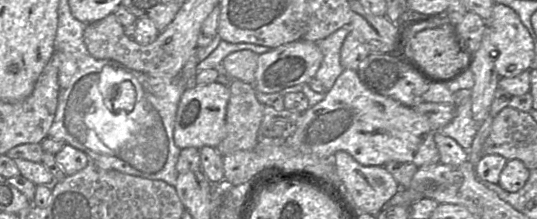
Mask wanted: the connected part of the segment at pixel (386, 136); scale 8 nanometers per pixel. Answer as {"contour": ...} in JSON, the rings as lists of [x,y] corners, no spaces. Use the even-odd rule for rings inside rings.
{"contour":[[[344,69],[325,98],[301,114],[295,129],[284,141],[294,150],[320,159],[332,159],[337,151],[345,151],[364,166],[384,166],[398,161],[413,163],[419,168],[440,162],[434,141],[436,131],[425,116],[391,97],[371,91],[361,82],[356,70]]]}

